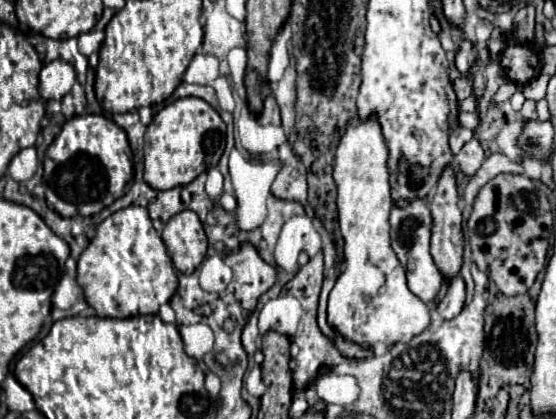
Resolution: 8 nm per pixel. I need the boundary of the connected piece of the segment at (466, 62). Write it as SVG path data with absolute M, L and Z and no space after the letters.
M465 39L465 41L461 43L461 47L459 47L459 51L457 51L457 59L455 59L457 69L459 69L463 75L469 75L471 67L475 65L475 61L477 61L477 53L475 53L473 45Z

